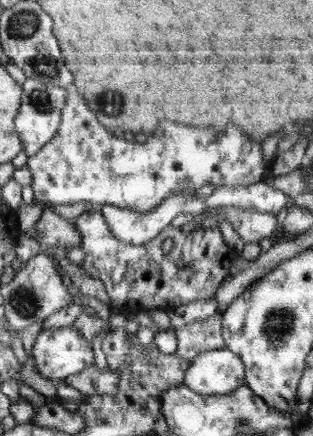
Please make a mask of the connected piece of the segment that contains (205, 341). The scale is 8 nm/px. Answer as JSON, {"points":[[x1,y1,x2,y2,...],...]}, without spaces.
{"points":[[215,312,207,319,180,327,177,351,183,359,193,361,199,354,210,350,226,349,223,335,223,313]]}

